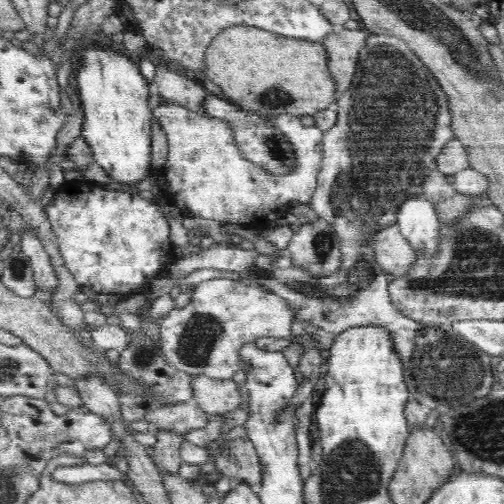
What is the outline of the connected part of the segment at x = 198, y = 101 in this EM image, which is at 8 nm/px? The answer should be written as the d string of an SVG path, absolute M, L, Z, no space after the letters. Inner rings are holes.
M166 62L156 65L154 85L158 86L162 99L173 102L182 108L189 108L192 112L204 114L202 104L208 92L202 84L188 79Z

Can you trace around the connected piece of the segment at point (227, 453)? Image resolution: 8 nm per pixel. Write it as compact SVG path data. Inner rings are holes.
M248 438L238 441L228 440L222 444L223 452L214 462L218 473L228 476L233 482L245 482L251 488L257 488L262 482L260 461L255 453L255 446Z

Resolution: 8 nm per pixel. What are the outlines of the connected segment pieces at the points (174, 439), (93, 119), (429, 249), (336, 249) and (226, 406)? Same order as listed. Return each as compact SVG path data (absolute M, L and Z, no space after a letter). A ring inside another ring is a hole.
M152 431L157 442L153 448L153 462L159 470L176 476L183 460L180 456L180 446L184 442L183 436L170 431Z
M97 46L85 48L76 55L80 63L76 82L83 114L81 134L90 145L93 160L112 180L122 184L144 180L152 169L150 128L153 112L148 105L148 82L132 61L132 56L124 56L121 48Z
M423 196L408 198L396 214L396 222L406 240L424 254L434 256L440 244L440 220L435 205Z
M318 218L312 223L303 223L302 228L293 233L288 252L293 266L299 266L309 276L322 278L340 268L340 247L331 224Z
M208 377L193 378L192 403L204 413L210 415L226 415L245 404L238 389L238 384L232 379L216 381Z

